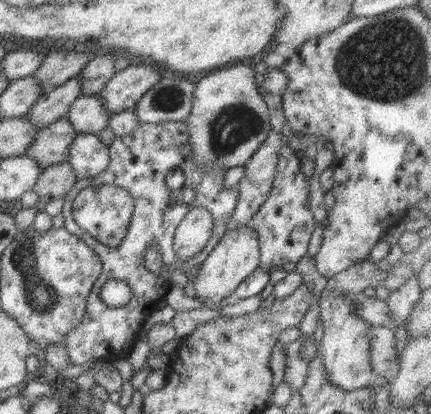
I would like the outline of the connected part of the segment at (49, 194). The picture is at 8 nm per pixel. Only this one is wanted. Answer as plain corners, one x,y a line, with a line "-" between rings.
59,163
41,170
33,191
38,195
39,200
48,202
64,197
76,181
72,166
69,163

